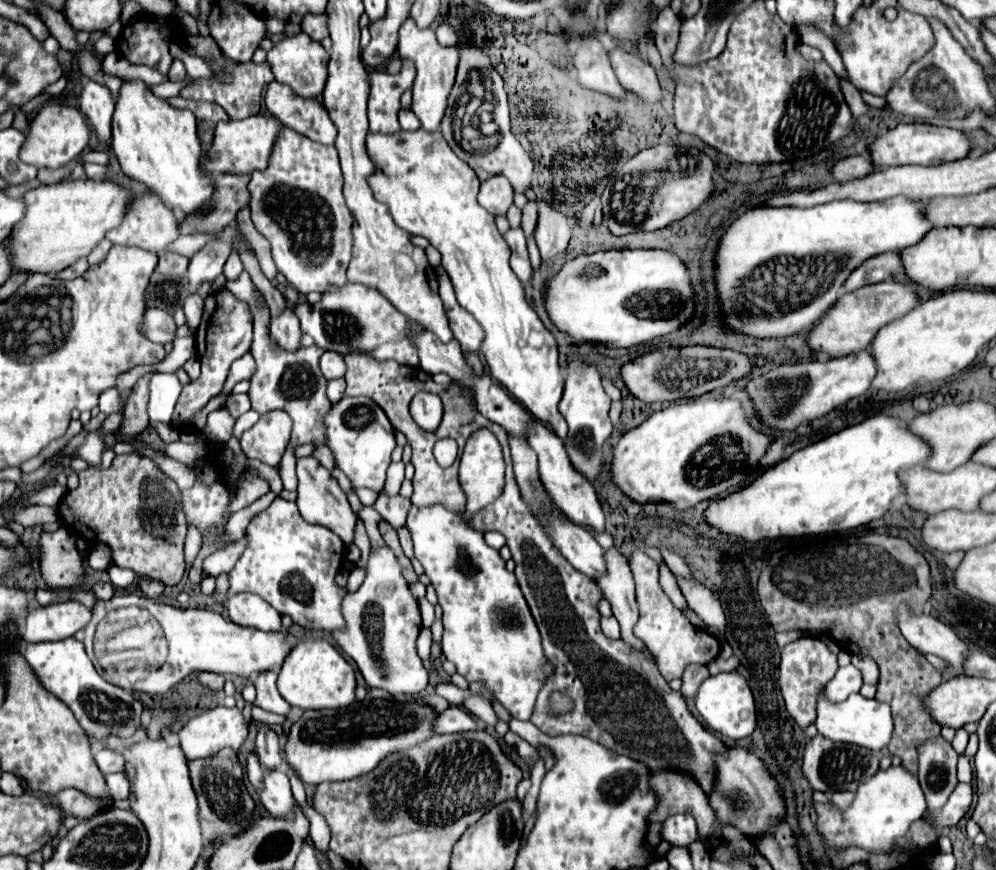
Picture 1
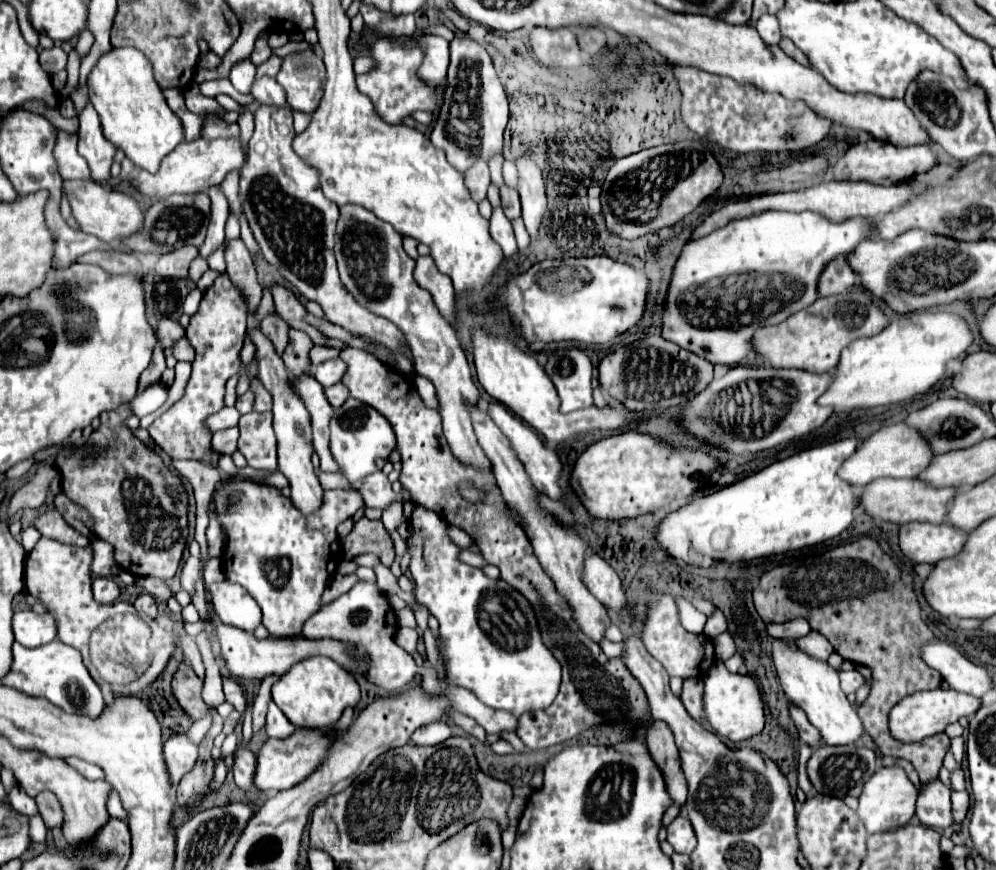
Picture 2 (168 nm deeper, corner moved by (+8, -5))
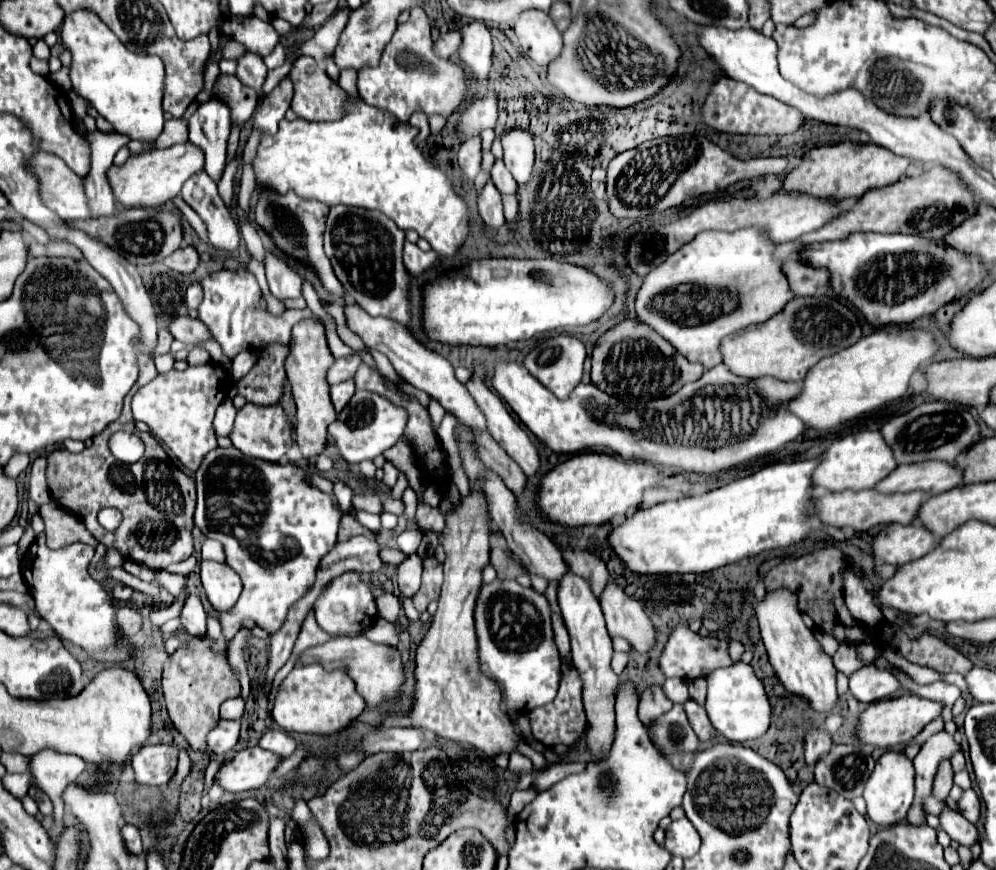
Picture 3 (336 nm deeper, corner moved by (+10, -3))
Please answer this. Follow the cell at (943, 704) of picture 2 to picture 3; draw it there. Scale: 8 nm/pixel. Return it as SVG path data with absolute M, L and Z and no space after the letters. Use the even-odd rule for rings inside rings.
M906 694L900 698L888 698L888 700L878 700L870 704L860 716L856 724L856 742L860 744L870 744L876 748L896 748L902 744L908 744L930 720L934 720L942 712L942 704Z

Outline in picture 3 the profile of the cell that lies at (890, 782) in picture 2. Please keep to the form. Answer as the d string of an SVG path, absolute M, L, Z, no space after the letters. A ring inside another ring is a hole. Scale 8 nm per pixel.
M896 750L884 752L880 756L880 760L876 762L876 768L874 768L870 780L866 782L864 800L868 804L868 816L872 822L876 822L880 826L892 826L892 824L902 822L914 800L914 764L912 764L912 760L904 752L896 752Z

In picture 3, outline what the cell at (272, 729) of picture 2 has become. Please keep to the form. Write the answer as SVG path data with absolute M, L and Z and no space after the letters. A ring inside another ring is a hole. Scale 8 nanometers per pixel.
M268 730L260 738L260 746L280 758L288 758L296 750L296 742L284 730Z

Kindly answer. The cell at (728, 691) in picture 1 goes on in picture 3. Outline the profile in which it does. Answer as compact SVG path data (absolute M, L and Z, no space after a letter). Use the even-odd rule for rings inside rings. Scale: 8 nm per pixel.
M736 662L728 668L716 668L708 678L706 712L712 726L730 742L744 742L760 738L770 726L770 702L762 682L756 678L750 664Z

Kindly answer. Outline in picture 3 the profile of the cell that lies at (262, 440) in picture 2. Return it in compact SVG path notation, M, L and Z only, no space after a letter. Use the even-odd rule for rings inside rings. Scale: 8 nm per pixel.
M248 402L236 414L236 422L230 432L230 440L238 450L242 450L248 456L258 456L270 462L280 462L284 454L288 452L288 448L294 444L294 424L290 422L290 418L286 416L280 404L260 406L260 404Z

